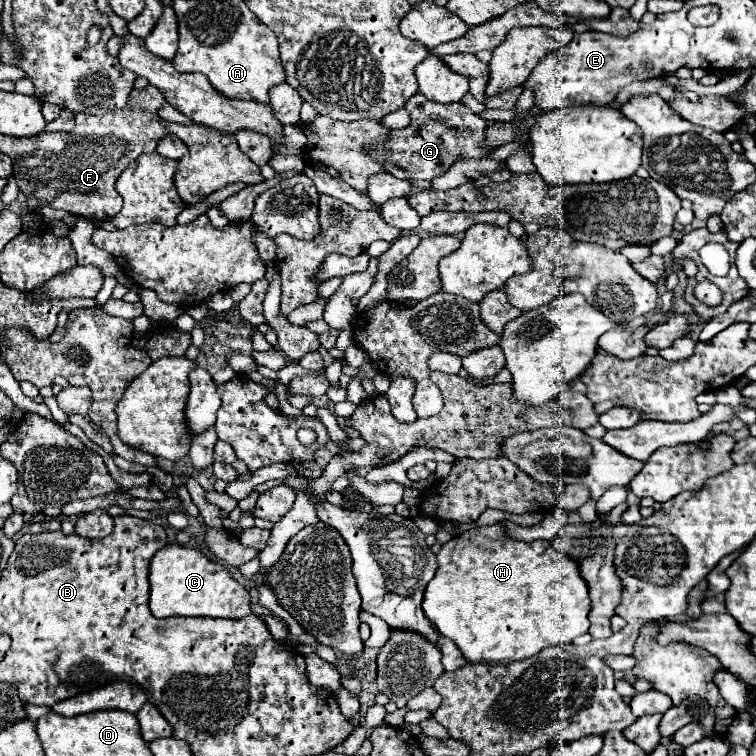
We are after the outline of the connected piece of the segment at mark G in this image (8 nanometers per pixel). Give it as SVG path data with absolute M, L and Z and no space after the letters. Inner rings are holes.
M415 94L405 108L411 114L411 124L403 130L393 130L385 144L369 150L369 156L383 160L385 172L403 180L433 180L445 174L459 158L485 158L489 150L479 144L485 140L485 120L471 112L461 102L439 104Z

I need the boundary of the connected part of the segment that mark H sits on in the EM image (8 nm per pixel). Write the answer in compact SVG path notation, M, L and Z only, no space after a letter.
M501 524L473 528L443 544L437 554L437 572L425 588L425 616L451 638L469 662L515 662L525 660L547 646L565 646L589 630L589 586L579 566L549 540L519 542L505 536Z

